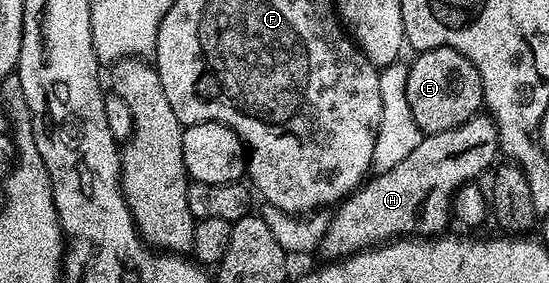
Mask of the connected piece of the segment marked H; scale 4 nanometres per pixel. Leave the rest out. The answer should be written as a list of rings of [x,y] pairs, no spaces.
[[[478,112],[463,124],[447,132],[424,135],[420,144],[407,155],[407,160],[403,160],[403,164],[395,164],[395,168],[382,174],[374,173],[348,198],[341,199],[339,205],[332,211],[327,232],[321,237],[319,254],[322,254],[325,257],[322,259],[325,260],[340,260],[351,254],[357,254],[360,250],[371,250],[374,246],[380,246],[399,238],[440,235],[448,227],[445,225],[451,222],[453,193],[460,186],[480,179],[480,174],[485,169],[488,171],[498,161],[498,158],[497,126],[493,123],[492,117],[485,112]]]

